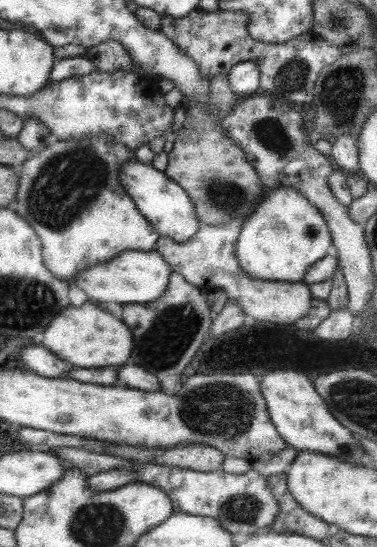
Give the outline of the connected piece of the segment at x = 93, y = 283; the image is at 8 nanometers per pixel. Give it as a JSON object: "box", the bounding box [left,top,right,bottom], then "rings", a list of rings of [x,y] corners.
{"box":[74,249,173,304],"rings":[[[155,249],[152,251],[126,250],[111,260],[79,271],[74,277],[74,285],[82,289],[90,301],[96,303],[135,304],[148,303],[158,299],[165,292],[173,271],[166,260]]]}

